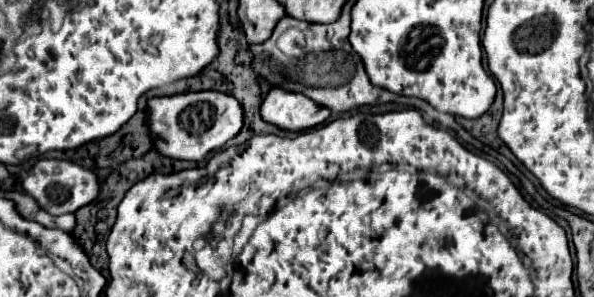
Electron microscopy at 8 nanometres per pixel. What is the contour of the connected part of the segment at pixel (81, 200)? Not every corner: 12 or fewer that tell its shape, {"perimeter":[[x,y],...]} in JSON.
{"perimeter":[[39,159],[23,189],[51,215],[75,213],[101,193],[99,177]]}

